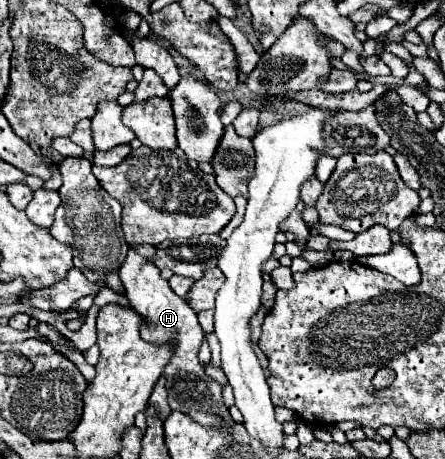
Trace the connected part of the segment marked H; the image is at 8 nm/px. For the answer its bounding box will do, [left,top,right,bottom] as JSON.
[119,247,233,427]

